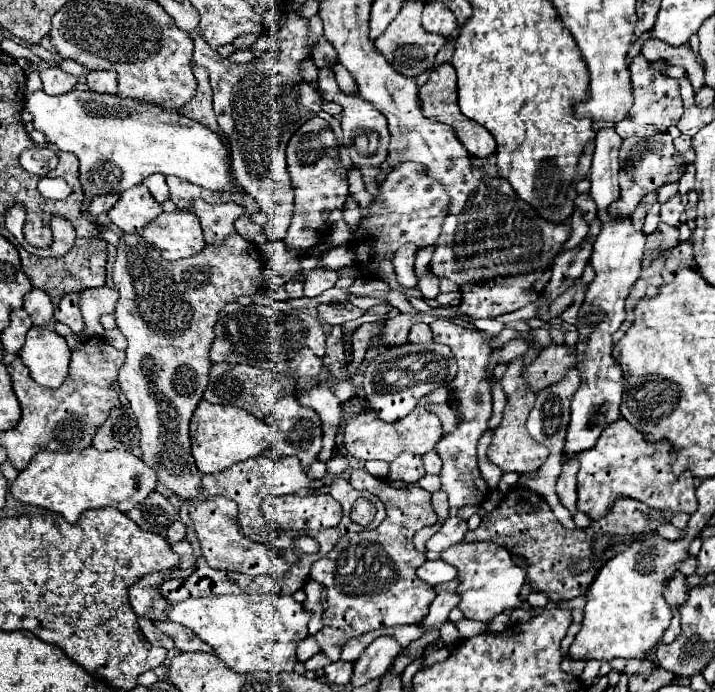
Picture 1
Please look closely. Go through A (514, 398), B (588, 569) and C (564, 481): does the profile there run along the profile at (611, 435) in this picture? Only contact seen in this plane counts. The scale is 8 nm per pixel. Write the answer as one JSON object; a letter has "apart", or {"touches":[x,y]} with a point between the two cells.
{"A":"apart","B":{"touches":[637,500]},"C":{"touches":[576,482]}}

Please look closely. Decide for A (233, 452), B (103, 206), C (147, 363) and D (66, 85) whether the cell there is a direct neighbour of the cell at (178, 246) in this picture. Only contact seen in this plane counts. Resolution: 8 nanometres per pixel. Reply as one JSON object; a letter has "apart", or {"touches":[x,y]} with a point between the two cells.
{"A":"apart","B":"apart","C":{"touches":[161,254]},"D":"apart"}

